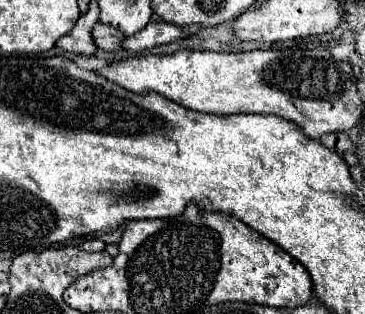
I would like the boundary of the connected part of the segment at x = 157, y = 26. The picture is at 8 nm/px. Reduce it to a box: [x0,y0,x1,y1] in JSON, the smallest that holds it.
[122,20,184,52]

